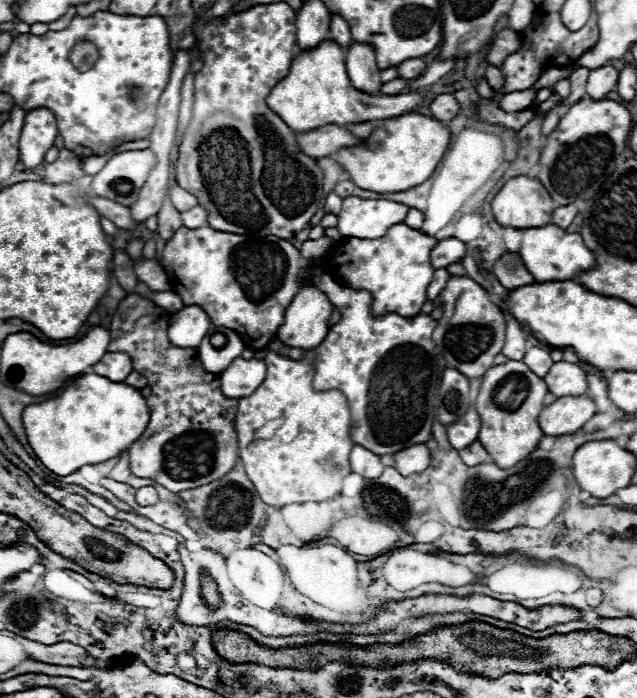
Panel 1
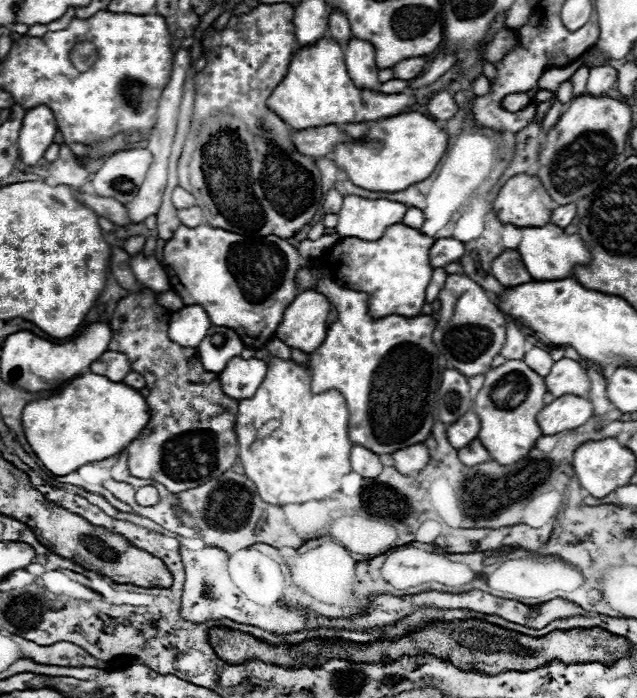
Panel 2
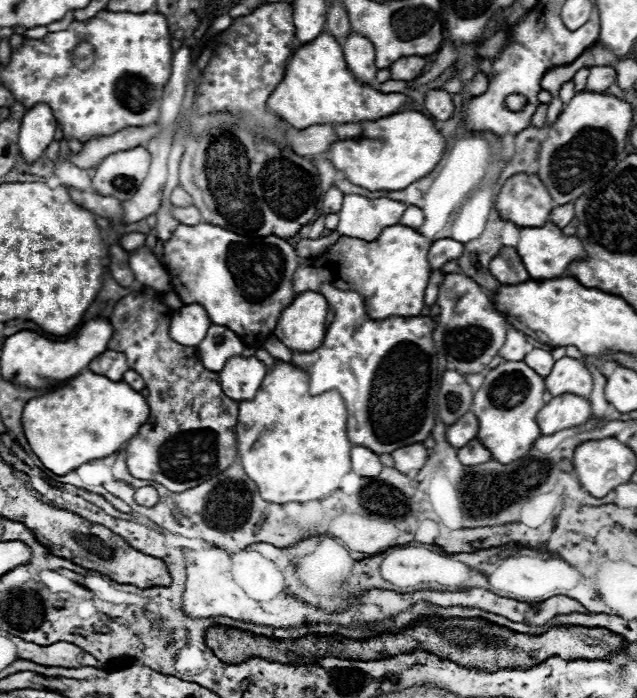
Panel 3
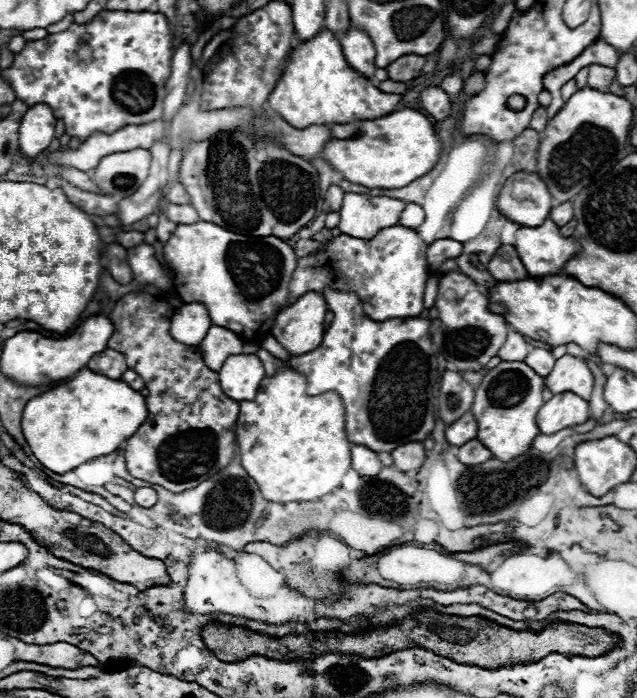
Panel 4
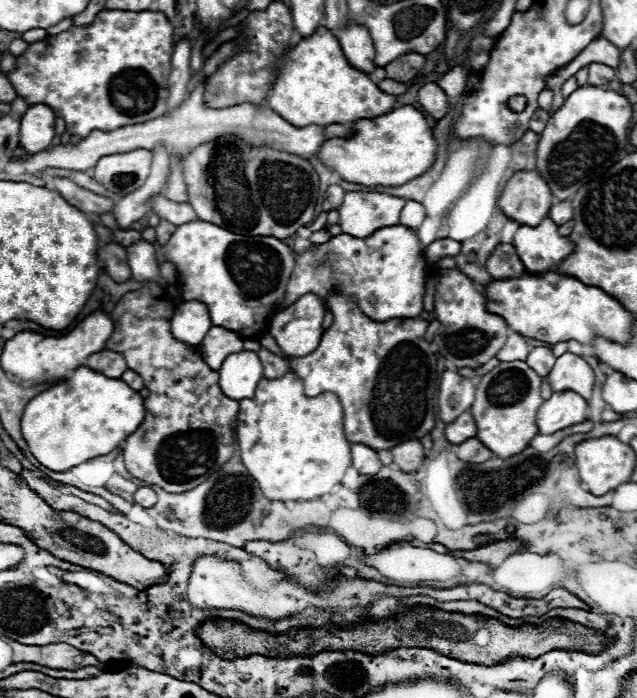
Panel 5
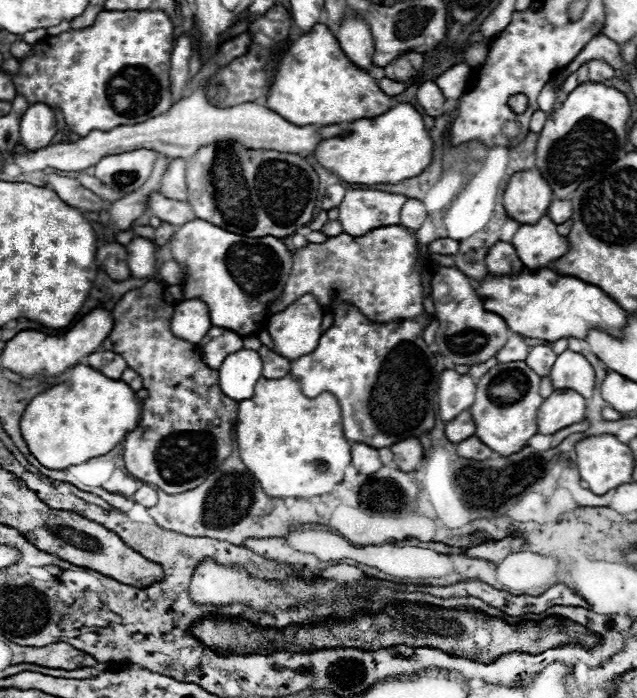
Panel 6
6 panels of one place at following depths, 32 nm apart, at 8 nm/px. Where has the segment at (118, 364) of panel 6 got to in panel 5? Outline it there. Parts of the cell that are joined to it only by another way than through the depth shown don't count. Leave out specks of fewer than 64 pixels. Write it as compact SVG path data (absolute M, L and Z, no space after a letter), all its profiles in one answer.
M102 350L102 352L92 354L86 360L86 366L90 366L96 372L102 372L108 378L120 378L122 372L128 368L126 360L118 352L112 352L112 350Z

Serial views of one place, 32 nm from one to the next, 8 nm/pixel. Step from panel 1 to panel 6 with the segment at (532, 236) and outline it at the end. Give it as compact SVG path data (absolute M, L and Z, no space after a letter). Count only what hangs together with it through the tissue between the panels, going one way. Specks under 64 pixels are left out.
M548 216L536 224L522 224L512 238L512 246L530 270L546 268L568 252L568 240L556 232L556 224Z

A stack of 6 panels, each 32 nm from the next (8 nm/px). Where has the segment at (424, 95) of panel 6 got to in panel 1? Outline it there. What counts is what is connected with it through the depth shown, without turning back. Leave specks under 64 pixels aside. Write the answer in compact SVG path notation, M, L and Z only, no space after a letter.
M438 94L432 104L430 104L430 112L432 112L432 118L440 120L440 122L448 122L452 120L456 114L458 114L460 106L458 102L454 100L452 94Z

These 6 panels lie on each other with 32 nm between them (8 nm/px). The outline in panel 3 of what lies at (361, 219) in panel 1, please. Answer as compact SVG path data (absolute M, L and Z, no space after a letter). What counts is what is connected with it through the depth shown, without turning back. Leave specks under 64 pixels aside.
M346 194L336 230L344 236L374 240L384 228L398 224L404 210L406 204L398 200Z

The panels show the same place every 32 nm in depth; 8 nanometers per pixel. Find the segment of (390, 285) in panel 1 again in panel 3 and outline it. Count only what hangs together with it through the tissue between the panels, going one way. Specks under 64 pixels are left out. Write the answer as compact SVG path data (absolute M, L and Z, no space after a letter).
M400 224L384 228L380 236L372 242L340 236L322 254L304 258L300 262L292 278L294 296L308 290L318 292L326 280L340 290L344 288L362 294L366 312L374 320L384 320L390 316L402 316L402 318L418 316L420 310L424 308L424 288L432 272L426 258L428 246L430 240L420 236L414 228L406 228Z

